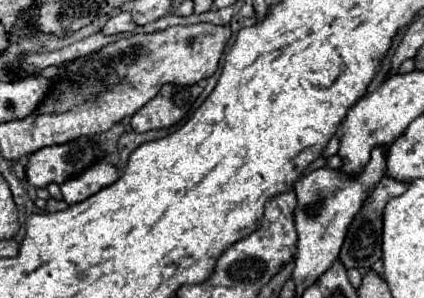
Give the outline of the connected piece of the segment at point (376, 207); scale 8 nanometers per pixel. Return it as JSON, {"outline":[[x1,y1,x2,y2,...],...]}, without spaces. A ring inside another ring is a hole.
{"outline":[[384,176,384,178,380,180,380,184,372,190,372,194,370,194,368,200,364,202,362,210,356,214,354,222,350,224,348,234,346,234,346,240,344,240,344,244,342,244,340,262,344,264,344,268,370,270,372,264,382,258,382,210,384,210,384,206,388,204,390,198,404,194,406,188,408,188,408,184,398,182,398,180,390,178,390,176]]}

